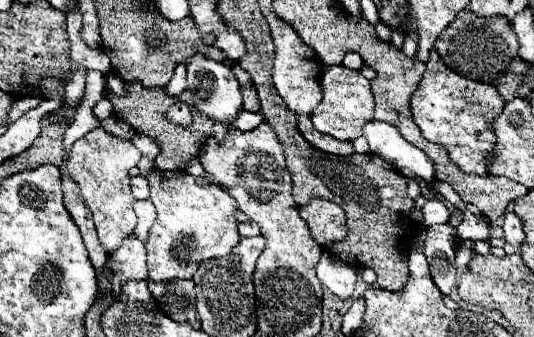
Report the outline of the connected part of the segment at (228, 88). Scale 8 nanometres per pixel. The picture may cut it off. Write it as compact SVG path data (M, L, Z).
M196 52L188 64L188 80L188 88L194 94L194 104L202 114L224 124L232 124L238 118L238 112L242 110L242 90L234 78L234 72L226 64L216 62L202 52Z

